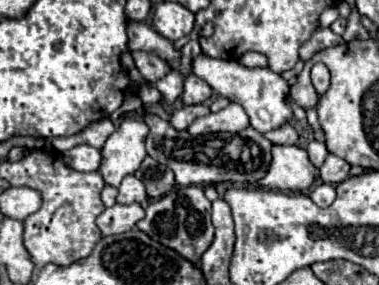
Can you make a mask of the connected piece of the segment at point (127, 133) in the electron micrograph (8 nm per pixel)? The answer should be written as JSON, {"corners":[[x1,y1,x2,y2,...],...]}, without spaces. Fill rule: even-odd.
{"corners":[[128,116,122,120,118,130,110,134,102,148,104,160,100,166,100,174,106,184,118,188,124,176,134,174,140,168,146,156,144,150,146,134,148,126,142,120]]}

